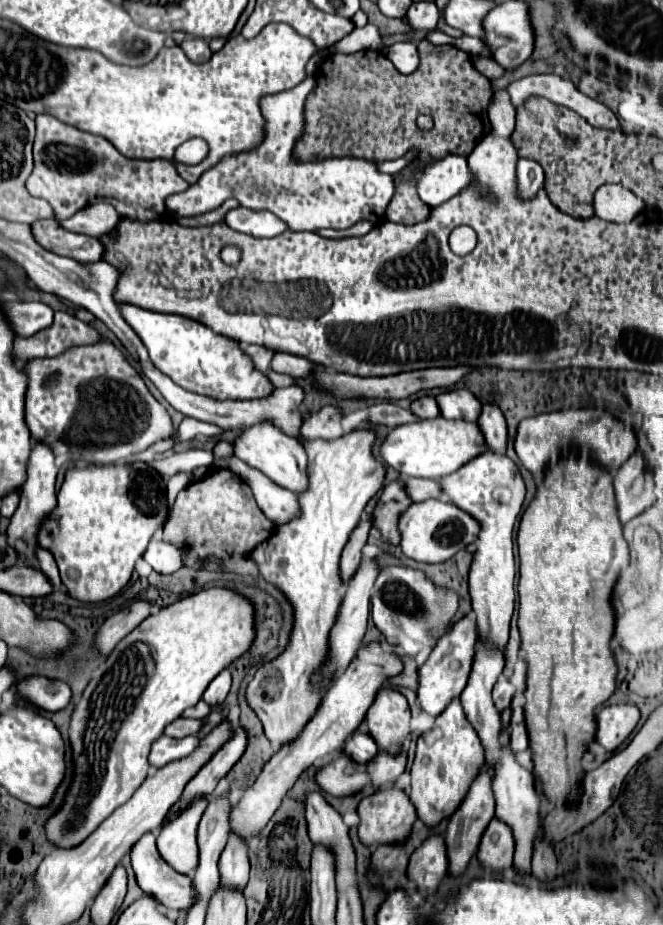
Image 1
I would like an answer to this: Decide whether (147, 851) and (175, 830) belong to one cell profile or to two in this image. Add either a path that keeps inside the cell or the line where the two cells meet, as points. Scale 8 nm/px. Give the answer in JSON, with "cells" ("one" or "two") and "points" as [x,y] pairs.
{"cells":"two","points":[[156,834],[157,850],[161,858],[175,872],[191,876]]}

